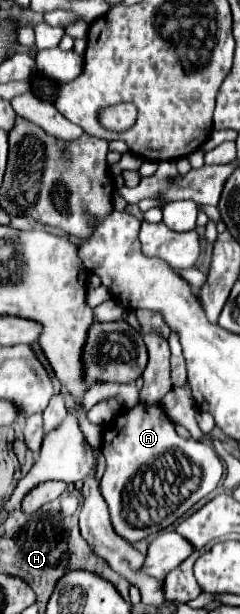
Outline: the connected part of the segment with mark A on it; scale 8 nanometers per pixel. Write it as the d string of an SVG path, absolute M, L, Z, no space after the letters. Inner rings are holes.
M141 401L133 409L121 411L105 427L101 453L107 461L107 469L101 477L101 495L109 505L115 533L129 543L143 541L171 527L201 497L209 495L223 475L223 463L207 441L179 437L175 425L159 405ZM179 455L189 461L191 471L177 463Z

